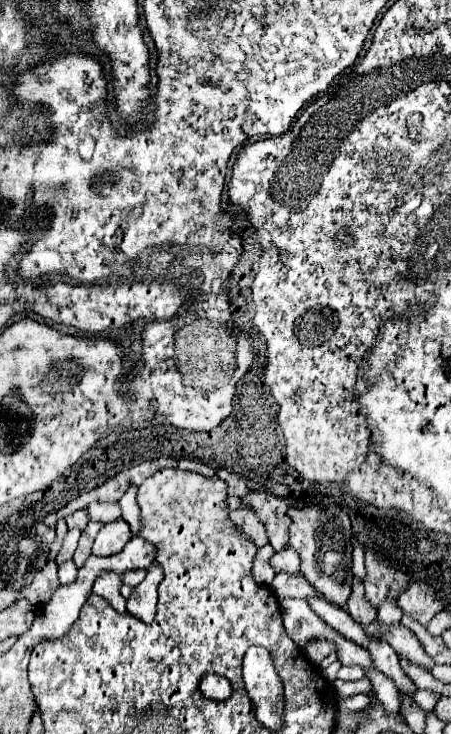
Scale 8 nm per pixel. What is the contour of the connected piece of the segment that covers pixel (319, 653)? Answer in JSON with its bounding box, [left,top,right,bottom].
[304,641,334,665]

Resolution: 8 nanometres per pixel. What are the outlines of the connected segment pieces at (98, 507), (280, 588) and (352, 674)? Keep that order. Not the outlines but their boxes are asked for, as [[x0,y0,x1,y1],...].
[[90,503,122,523],[270,573,322,601],[338,665,364,681]]

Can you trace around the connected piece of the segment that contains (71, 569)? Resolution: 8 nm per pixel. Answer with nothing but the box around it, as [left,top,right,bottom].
[58,561,76,585]

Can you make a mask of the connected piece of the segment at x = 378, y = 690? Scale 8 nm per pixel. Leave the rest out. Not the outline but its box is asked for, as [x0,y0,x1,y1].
[364,667,398,713]

